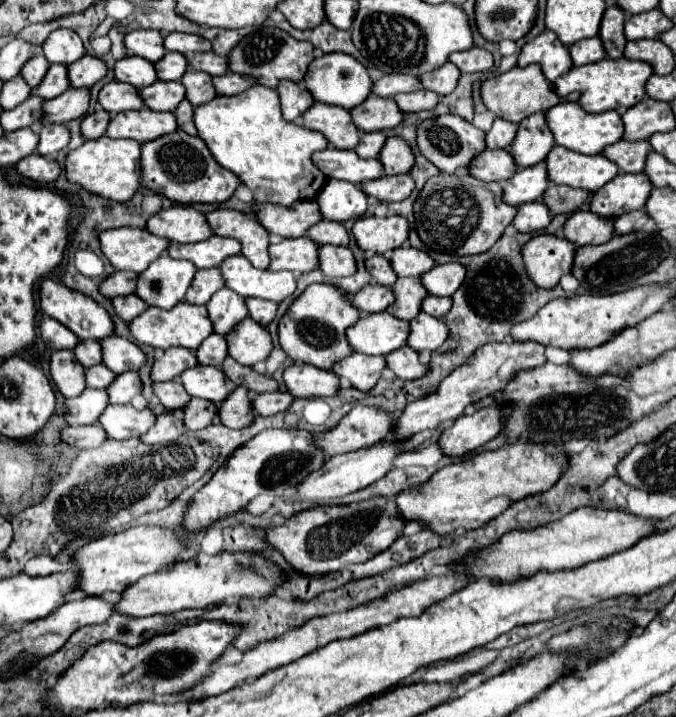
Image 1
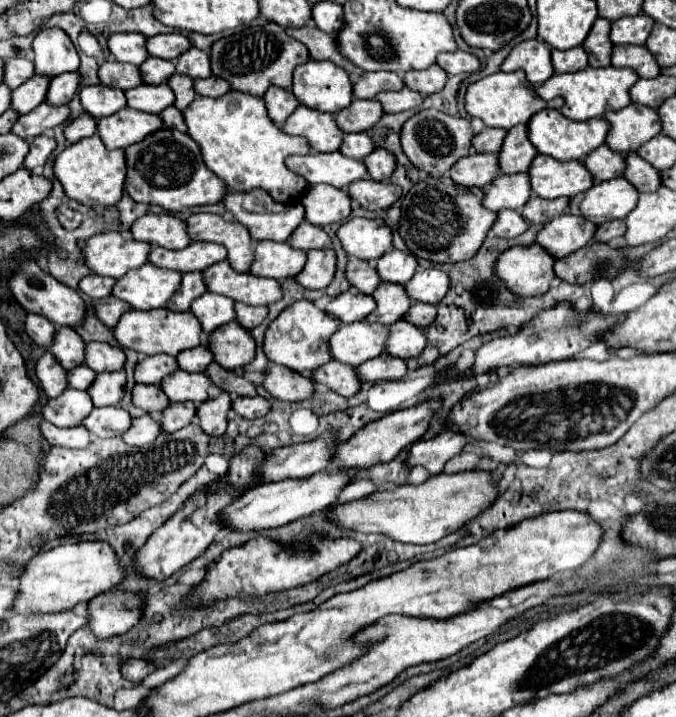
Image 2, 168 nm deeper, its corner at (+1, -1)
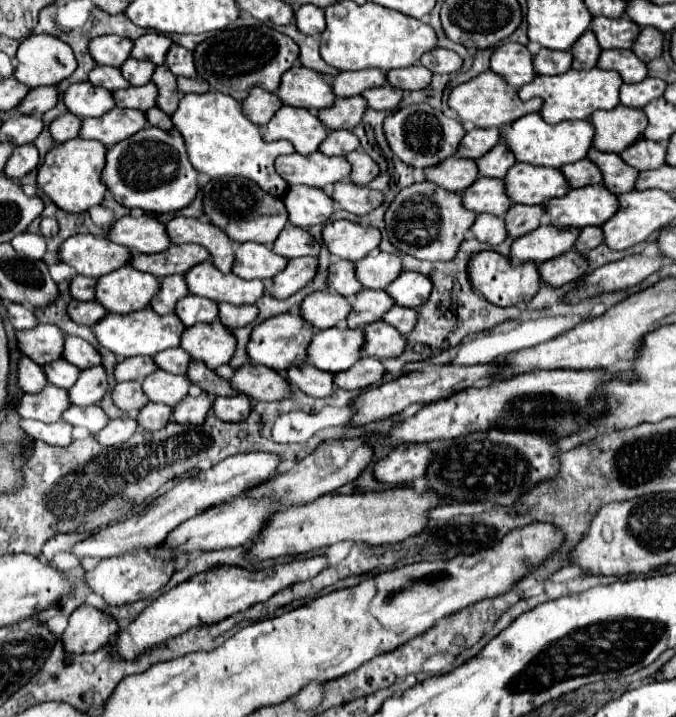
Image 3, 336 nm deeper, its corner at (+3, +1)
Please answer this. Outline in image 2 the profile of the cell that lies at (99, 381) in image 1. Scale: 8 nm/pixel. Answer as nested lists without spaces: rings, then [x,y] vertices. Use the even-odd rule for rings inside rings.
[[[78,365],[78,367],[74,367],[74,371],[70,369],[70,371],[66,373],[68,387],[82,389],[82,391],[86,391],[86,389],[90,387],[90,383],[94,381],[94,377],[96,377],[96,373],[90,371],[90,367],[86,367],[86,365]]]

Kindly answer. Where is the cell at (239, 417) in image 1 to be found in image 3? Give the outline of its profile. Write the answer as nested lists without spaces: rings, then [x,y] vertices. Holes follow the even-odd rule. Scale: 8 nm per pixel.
[[[202,393],[200,397],[188,397],[184,403],[178,403],[174,407],[174,421],[184,425],[204,425],[210,409],[212,397],[208,393]]]

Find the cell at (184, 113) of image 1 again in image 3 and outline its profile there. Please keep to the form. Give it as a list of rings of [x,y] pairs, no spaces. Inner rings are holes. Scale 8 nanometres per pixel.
[[[152,107],[146,115],[148,115],[148,123],[154,125],[154,127],[160,127],[160,129],[166,129],[166,131],[170,131],[174,127],[172,119],[160,107]]]

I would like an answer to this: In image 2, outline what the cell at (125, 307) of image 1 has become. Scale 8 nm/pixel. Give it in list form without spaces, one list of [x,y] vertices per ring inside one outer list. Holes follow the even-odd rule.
[[[110,295],[110,297],[104,297],[104,299],[98,299],[98,301],[92,301],[92,305],[94,305],[94,311],[96,311],[96,317],[98,317],[106,327],[114,327],[114,325],[118,323],[120,315],[130,309],[124,301],[114,299],[112,295]]]

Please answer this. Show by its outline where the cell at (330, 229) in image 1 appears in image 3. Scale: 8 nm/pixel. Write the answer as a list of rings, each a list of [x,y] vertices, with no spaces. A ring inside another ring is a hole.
[[[286,225],[278,239],[272,245],[272,251],[278,255],[284,255],[288,259],[292,257],[304,257],[304,255],[318,255],[320,253],[320,243],[302,227],[296,225]]]

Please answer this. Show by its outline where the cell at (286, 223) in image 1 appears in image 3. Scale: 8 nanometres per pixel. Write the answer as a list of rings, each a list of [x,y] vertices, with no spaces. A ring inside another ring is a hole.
[[[224,177],[224,179],[212,179],[204,185],[204,213],[210,217],[210,221],[224,229],[230,239],[238,243],[256,241],[270,245],[276,241],[284,225],[288,223],[288,211],[284,203],[278,197],[268,195],[262,191],[256,183],[240,179],[240,177]]]

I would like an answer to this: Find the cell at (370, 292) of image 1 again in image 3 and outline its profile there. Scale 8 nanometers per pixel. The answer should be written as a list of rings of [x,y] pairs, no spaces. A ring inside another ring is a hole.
[[[316,291],[308,295],[302,301],[300,309],[302,309],[302,317],[308,323],[312,323],[316,329],[336,327],[352,311],[350,301],[342,295],[336,295],[334,291]]]

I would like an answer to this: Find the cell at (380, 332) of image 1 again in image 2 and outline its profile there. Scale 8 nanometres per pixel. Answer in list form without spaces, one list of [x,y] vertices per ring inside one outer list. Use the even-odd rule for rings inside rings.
[[[356,321],[348,325],[340,325],[330,335],[330,355],[334,361],[342,361],[344,365],[358,367],[362,361],[378,357],[384,351],[384,343],[388,337],[388,327],[382,323]]]

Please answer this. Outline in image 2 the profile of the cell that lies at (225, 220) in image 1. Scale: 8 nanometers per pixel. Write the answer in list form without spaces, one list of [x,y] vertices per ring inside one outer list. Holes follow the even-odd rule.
[[[198,213],[186,219],[186,231],[192,241],[210,241],[224,245],[228,263],[234,271],[246,273],[254,259],[250,233],[236,221],[226,221],[212,213]]]

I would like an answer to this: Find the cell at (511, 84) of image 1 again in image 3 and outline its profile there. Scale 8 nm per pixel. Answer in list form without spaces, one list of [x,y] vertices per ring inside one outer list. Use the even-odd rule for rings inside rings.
[[[484,71],[478,77],[454,87],[450,97],[448,97],[448,105],[460,115],[460,119],[472,121],[476,127],[504,127],[504,125],[514,123],[516,119],[520,119],[528,113],[540,111],[542,103],[544,101],[538,97],[524,103],[518,97],[518,89],[510,87],[504,77],[500,77],[498,73],[492,73],[492,71]]]

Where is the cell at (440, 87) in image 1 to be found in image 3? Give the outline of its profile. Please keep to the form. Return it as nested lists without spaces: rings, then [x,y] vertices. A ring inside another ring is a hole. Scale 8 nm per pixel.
[[[424,65],[408,67],[408,69],[392,69],[386,73],[388,85],[406,89],[406,91],[418,91],[426,89],[432,81],[432,71],[428,71]]]

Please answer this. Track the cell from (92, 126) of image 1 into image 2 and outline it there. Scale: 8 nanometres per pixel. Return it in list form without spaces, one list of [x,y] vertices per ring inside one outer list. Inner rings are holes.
[[[82,113],[76,119],[72,119],[64,129],[64,137],[68,143],[76,143],[76,141],[90,137],[94,133],[96,133],[96,121],[88,113]]]

